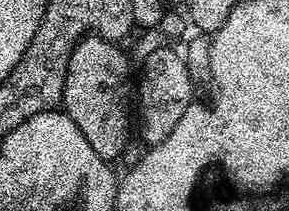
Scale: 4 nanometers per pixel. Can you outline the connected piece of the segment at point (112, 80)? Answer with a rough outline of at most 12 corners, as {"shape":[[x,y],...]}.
{"shape":[[83,36],[61,106],[88,145],[121,160],[132,138],[130,59]]}

